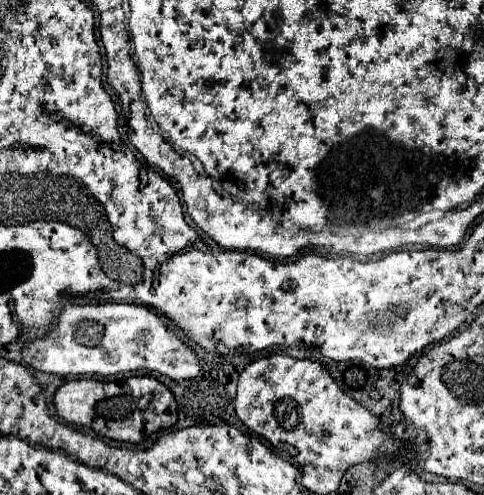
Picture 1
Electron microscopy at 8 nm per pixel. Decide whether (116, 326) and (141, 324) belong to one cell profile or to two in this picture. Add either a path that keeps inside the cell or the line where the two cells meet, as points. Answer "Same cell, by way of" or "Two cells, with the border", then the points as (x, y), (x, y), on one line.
Same cell, by way of (128, 327)

